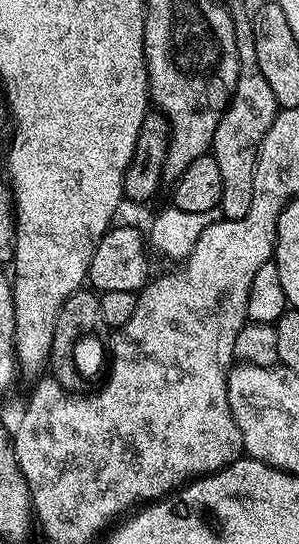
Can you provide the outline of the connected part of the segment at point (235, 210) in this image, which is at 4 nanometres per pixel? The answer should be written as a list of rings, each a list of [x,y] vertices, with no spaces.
[[[238,18],[236,25],[237,52],[241,62],[239,81],[233,99],[219,121],[219,129],[215,129],[211,148],[213,160],[219,165],[219,174],[223,177],[223,193],[219,210],[226,219],[242,219],[247,217],[247,209],[251,209],[251,197],[255,193],[257,154],[263,137],[267,129],[271,129],[271,121],[275,121],[279,110],[275,93],[271,93],[267,81],[263,81],[259,73],[259,61],[255,61],[252,22],[248,18]]]

